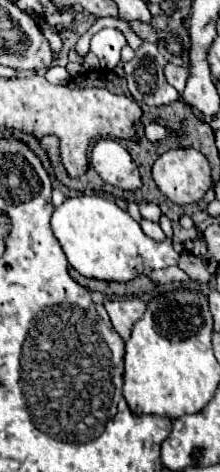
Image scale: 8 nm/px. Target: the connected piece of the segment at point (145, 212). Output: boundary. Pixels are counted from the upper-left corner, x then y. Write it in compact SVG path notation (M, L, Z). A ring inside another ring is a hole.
M141 202L141 204L139 204L139 210L141 210L141 216L143 216L143 218L153 220L153 222L157 222L159 216L161 216L159 206L153 204L153 202Z

